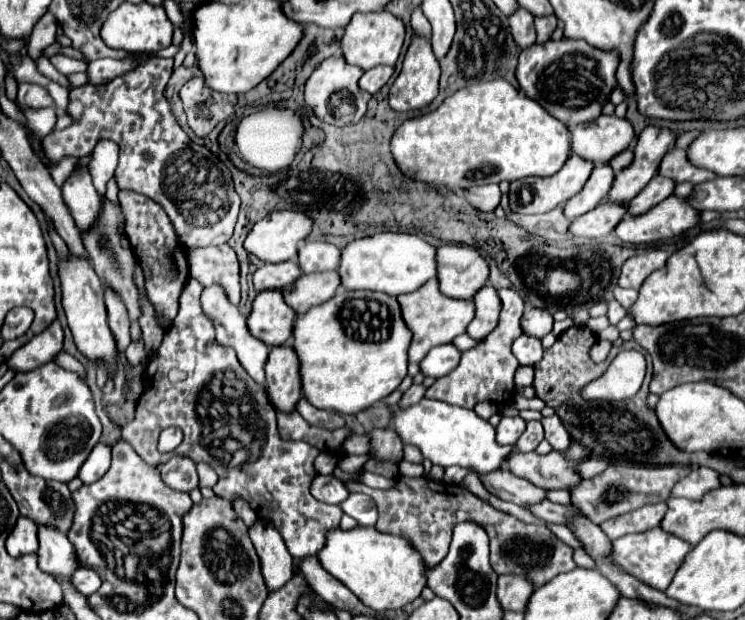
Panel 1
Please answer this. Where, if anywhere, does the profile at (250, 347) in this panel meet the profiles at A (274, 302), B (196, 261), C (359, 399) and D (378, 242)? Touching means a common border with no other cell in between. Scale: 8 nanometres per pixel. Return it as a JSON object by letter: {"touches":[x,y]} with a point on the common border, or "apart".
{"A":{"touches":[254,336]},"B":{"touches":[225,292]},"C":"apart","D":"apart"}

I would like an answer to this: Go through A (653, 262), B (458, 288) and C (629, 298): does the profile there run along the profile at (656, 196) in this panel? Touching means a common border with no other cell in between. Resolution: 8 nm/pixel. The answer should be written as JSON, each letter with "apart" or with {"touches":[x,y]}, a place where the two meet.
{"A":"apart","B":"apart","C":"apart"}

